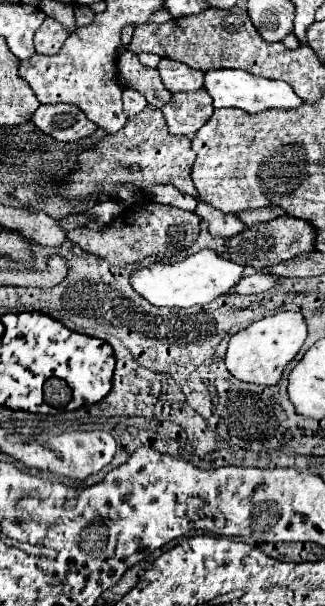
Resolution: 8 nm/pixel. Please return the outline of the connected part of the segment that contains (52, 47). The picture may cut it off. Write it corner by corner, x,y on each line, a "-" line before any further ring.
46,18
34,34
34,46
40,54
56,54
62,48
62,42
70,36
70,30
60,26
54,18

